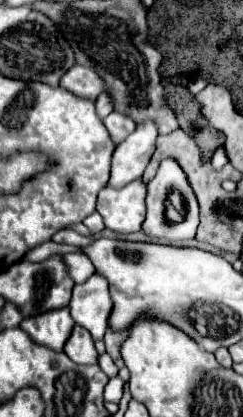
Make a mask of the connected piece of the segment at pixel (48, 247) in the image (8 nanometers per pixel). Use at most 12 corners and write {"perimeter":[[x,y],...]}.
{"perimeter":[[45,242],[29,250],[24,259],[40,262],[54,254],[84,253],[67,244]]}

